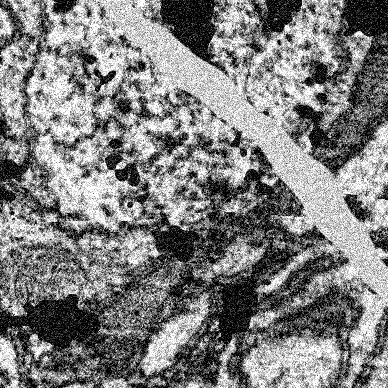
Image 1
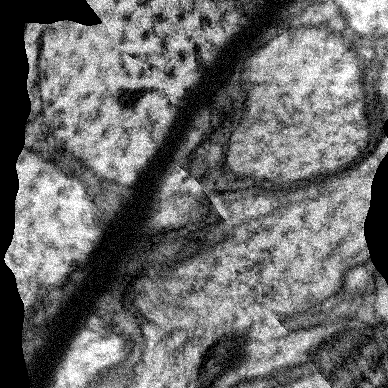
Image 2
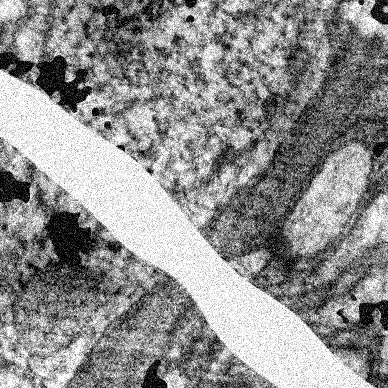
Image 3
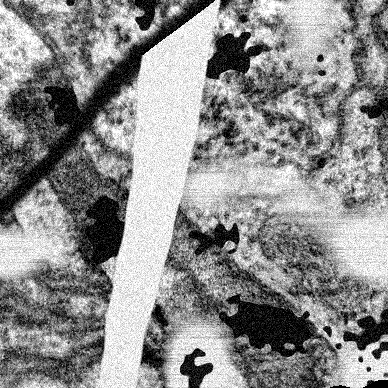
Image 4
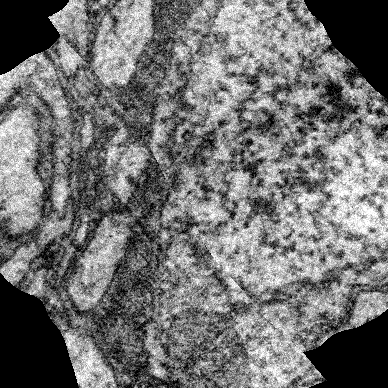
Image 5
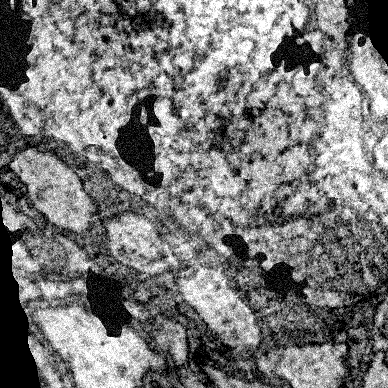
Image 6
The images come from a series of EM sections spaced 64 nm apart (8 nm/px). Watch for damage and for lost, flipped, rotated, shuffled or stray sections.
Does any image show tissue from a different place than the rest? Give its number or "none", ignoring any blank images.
2

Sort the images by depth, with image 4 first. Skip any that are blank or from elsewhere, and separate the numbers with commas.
4, 3, 1, 5, 6

